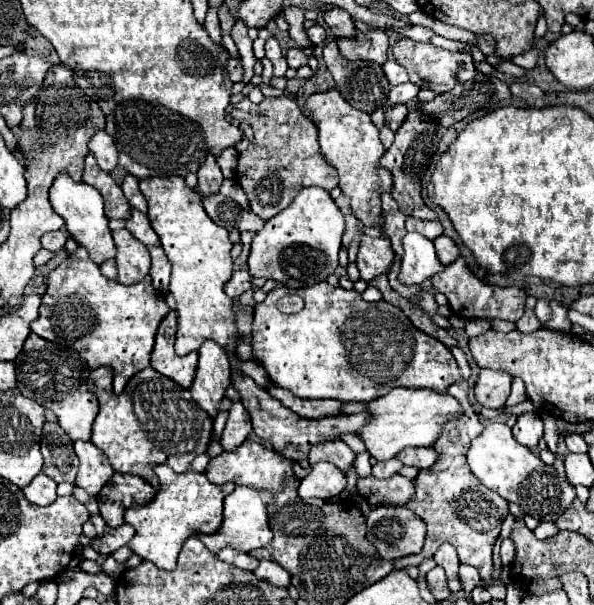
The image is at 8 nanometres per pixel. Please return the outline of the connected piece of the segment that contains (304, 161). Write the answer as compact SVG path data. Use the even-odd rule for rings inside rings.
M265 98L261 104L261 114L249 114L233 110L233 118L245 118L253 128L253 144L239 154L239 184L243 186L253 212L269 220L291 204L295 194L307 186L319 186L331 190L337 186L337 170L323 158L317 144L315 124L303 116L299 104L293 98Z

